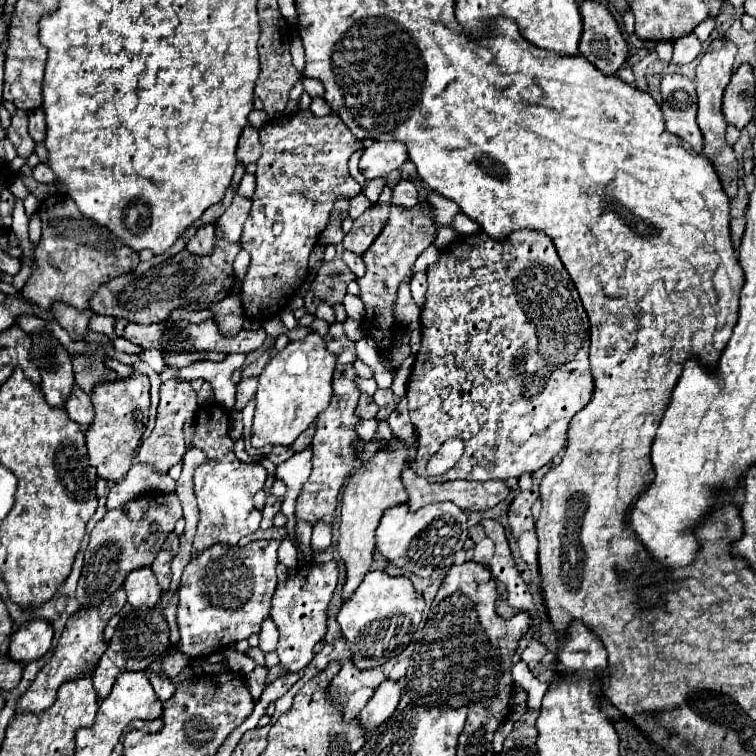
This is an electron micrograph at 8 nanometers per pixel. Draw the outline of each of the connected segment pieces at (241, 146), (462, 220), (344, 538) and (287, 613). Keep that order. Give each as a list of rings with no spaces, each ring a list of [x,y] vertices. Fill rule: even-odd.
[[[246,126],[238,140],[238,152],[236,152],[238,160],[244,164],[256,162],[260,158],[260,152],[262,152],[262,144],[260,144],[258,130],[254,126]]]
[[[460,212],[454,222],[452,222],[454,230],[462,236],[470,236],[470,234],[478,234],[480,232],[480,226],[476,222],[472,222],[472,218],[468,218],[464,212]]]
[[[404,442],[396,446],[396,450],[378,450],[376,456],[362,468],[358,468],[342,496],[342,522],[340,522],[340,538],[336,544],[338,556],[342,558],[346,566],[346,582],[342,590],[342,602],[350,600],[360,582],[364,580],[366,572],[372,564],[374,554],[374,532],[378,528],[378,522],[382,514],[398,504],[404,504],[408,500],[408,494],[400,482],[400,470],[404,470],[404,462],[410,460],[410,450]]]
[[[328,562],[322,566],[298,568],[294,578],[288,578],[280,584],[272,598],[270,616],[280,630],[280,642],[276,654],[280,656],[280,666],[288,672],[304,670],[314,658],[314,646],[326,634],[326,608],[332,598],[332,592],[338,582],[338,566],[336,562]]]

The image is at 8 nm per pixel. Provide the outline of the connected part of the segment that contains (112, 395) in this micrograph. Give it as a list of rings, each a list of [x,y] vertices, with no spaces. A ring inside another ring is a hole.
[[[134,372],[130,378],[122,378],[112,384],[104,382],[104,386],[96,386],[96,390],[92,392],[96,416],[92,428],[86,430],[86,448],[90,464],[98,470],[98,478],[108,482],[120,482],[122,478],[126,478],[130,466],[134,464],[134,454],[148,422],[150,408],[148,390],[150,390],[148,376]]]

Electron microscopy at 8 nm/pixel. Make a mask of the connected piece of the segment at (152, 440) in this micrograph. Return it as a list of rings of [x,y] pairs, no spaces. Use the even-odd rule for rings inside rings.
[[[168,380],[160,386],[160,404],[158,404],[158,416],[156,416],[156,426],[152,430],[152,434],[142,442],[136,460],[138,462],[148,462],[150,466],[154,466],[158,472],[168,474],[170,466],[178,464],[186,452],[186,444],[184,444],[184,432],[182,426],[186,422],[188,416],[192,416],[198,408],[198,400],[196,400],[196,392],[190,388],[188,382],[182,380]]]

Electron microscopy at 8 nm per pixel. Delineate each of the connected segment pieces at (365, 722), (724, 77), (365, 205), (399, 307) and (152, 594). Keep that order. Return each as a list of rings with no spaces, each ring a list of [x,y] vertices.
[[[392,680],[382,682],[378,686],[378,690],[374,692],[374,696],[364,706],[364,710],[360,712],[360,716],[358,716],[360,726],[366,732],[376,730],[382,722],[386,722],[394,714],[396,706],[400,702],[400,696],[402,696],[402,690],[400,690],[398,682],[392,682]]]
[[[716,38],[710,42],[706,54],[700,58],[698,66],[696,66],[696,94],[698,94],[698,126],[704,134],[704,154],[706,158],[714,164],[714,170],[724,186],[724,192],[728,198],[736,196],[736,176],[738,176],[738,168],[736,168],[736,156],[734,150],[726,144],[724,140],[724,132],[726,132],[726,122],[720,114],[720,100],[722,100],[722,92],[726,88],[726,84],[730,82],[732,76],[732,62],[736,56],[736,46],[730,40],[724,38]]]
[[[358,194],[356,198],[350,200],[350,210],[348,210],[348,214],[350,214],[352,218],[358,218],[358,216],[360,216],[362,212],[366,212],[370,206],[372,206],[372,202],[370,202],[364,194]]]
[[[406,278],[399,287],[398,300],[394,306],[394,314],[402,324],[408,324],[410,328],[418,328],[418,316],[420,316],[420,308],[414,304],[410,291],[410,278]]]
[[[150,566],[134,570],[128,574],[124,582],[124,590],[128,596],[128,604],[132,608],[142,608],[142,606],[156,606],[160,600],[162,590],[156,586],[156,578],[152,578]]]

